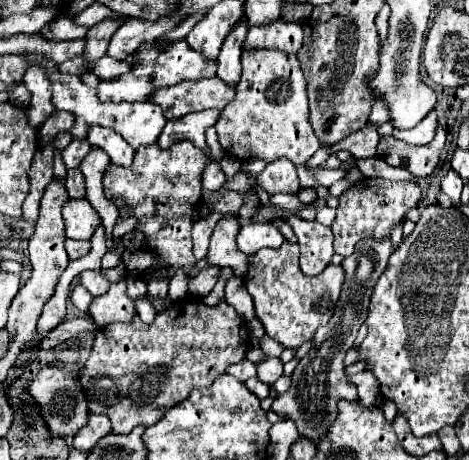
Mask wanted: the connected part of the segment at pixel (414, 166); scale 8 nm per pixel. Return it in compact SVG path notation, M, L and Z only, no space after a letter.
M439 125L431 143L427 145L407 145L405 141L395 139L393 135L379 137L377 155L393 167L403 167L415 177L427 177L439 165L439 155L445 145L447 131Z

